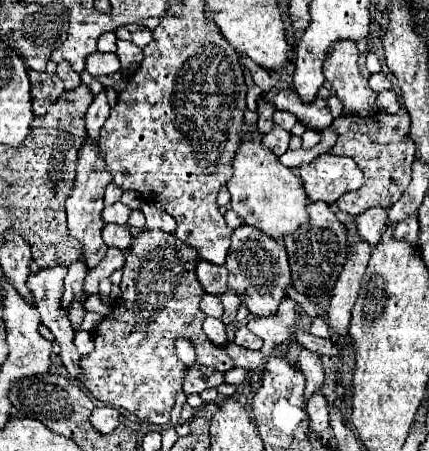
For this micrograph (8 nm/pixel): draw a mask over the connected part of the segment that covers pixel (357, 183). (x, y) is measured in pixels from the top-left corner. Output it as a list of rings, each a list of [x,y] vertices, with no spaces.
[[[331,152],[319,154],[313,162],[299,168],[309,200],[323,200],[333,204],[341,194],[363,186],[363,172],[353,158],[335,156]]]

